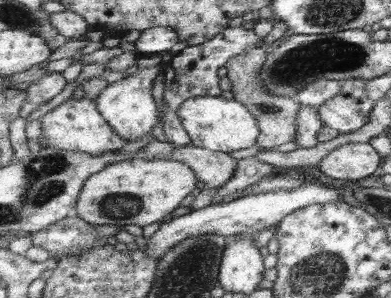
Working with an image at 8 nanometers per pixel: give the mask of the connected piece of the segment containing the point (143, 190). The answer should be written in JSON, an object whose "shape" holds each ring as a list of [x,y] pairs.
{"shape":[[[127,159],[93,174],[76,204],[76,214],[97,225],[155,224],[185,205],[199,182],[198,174],[185,163],[171,160]]]}

